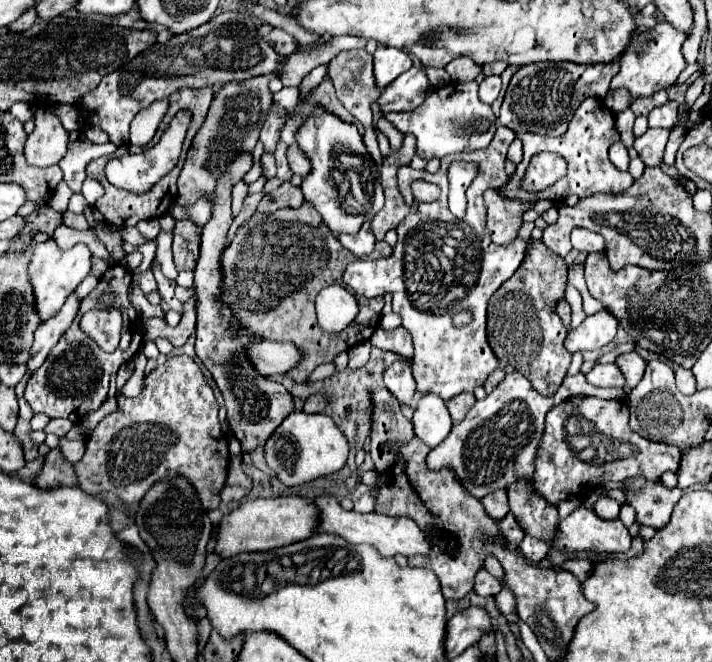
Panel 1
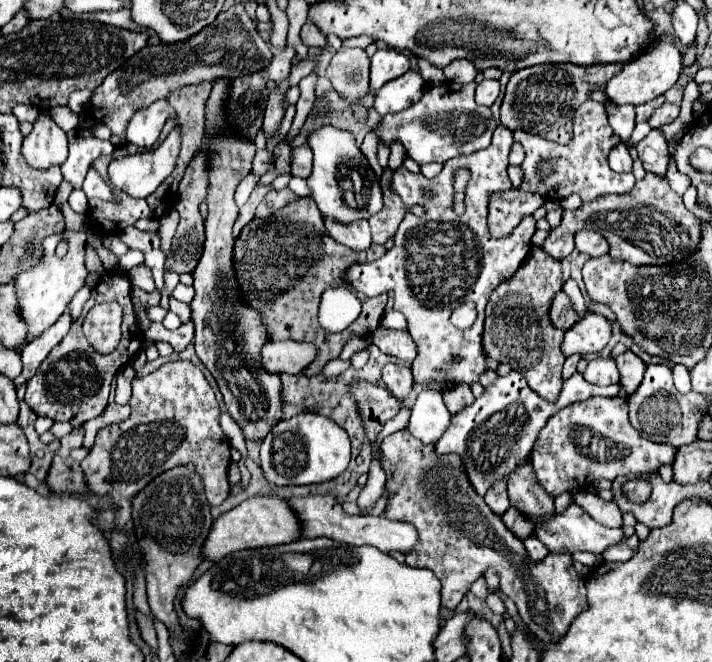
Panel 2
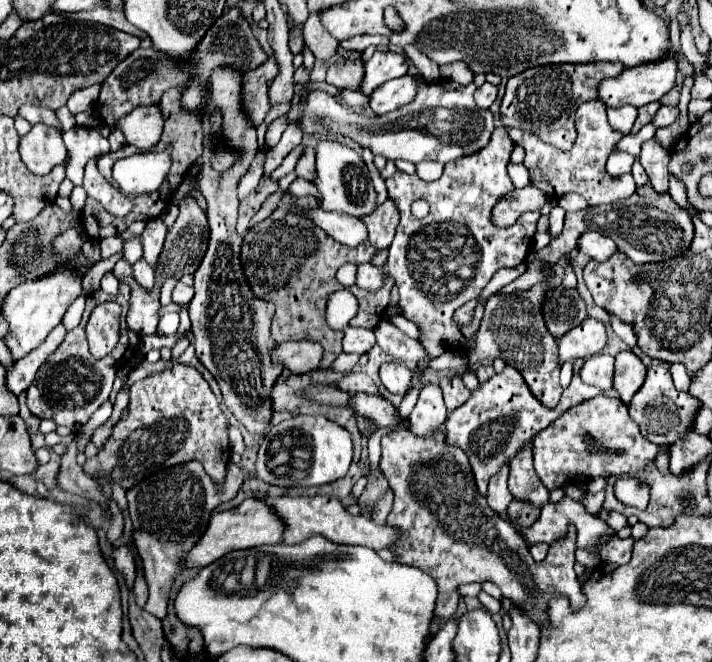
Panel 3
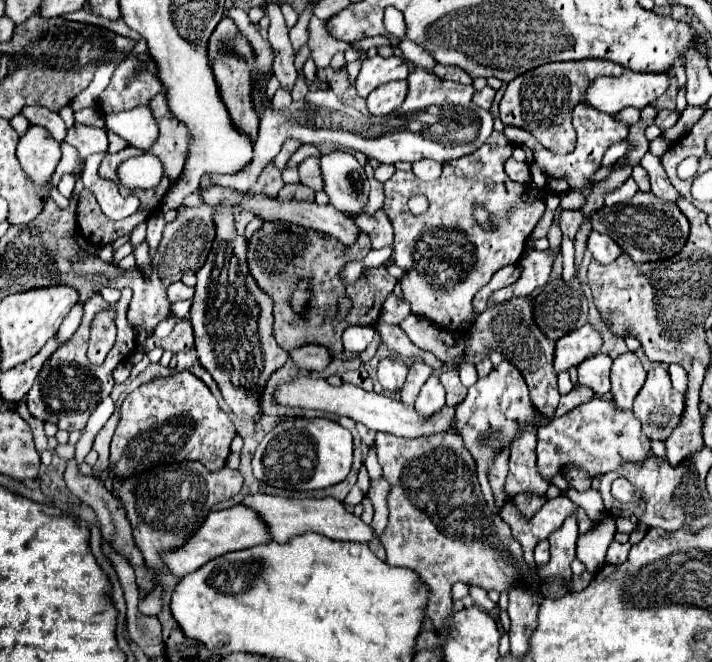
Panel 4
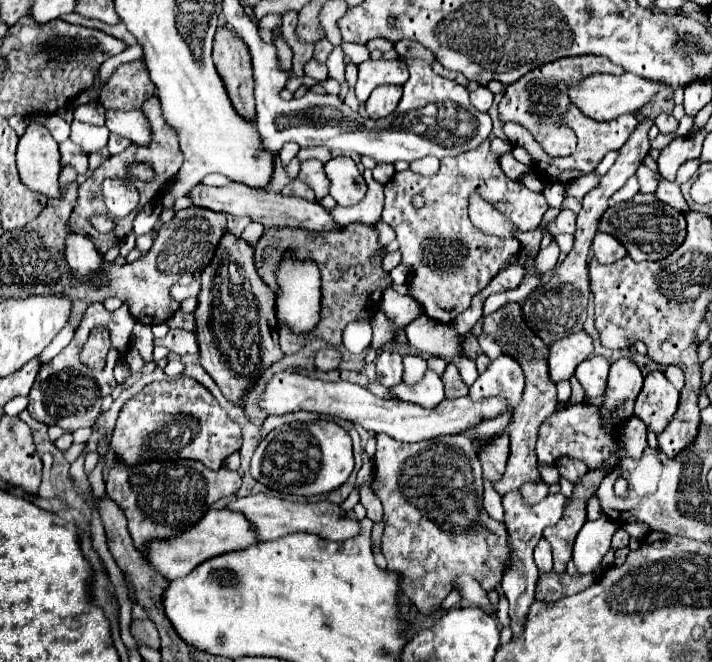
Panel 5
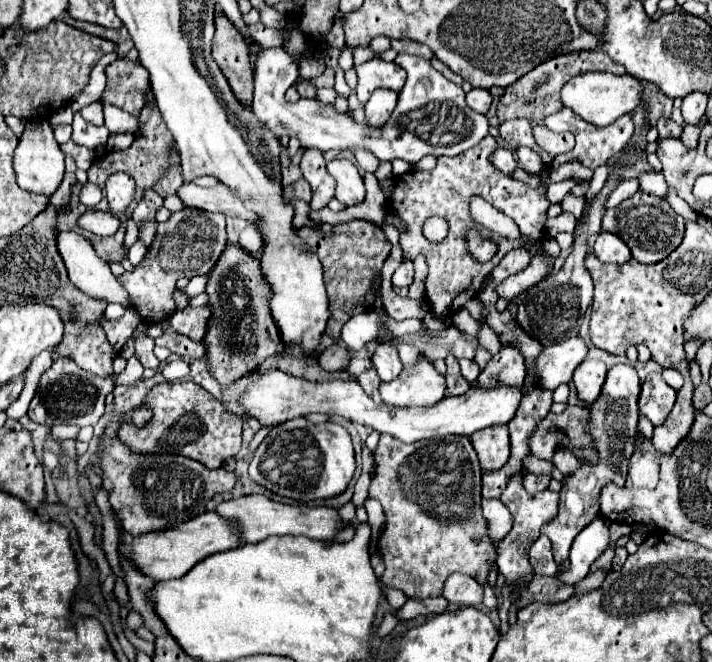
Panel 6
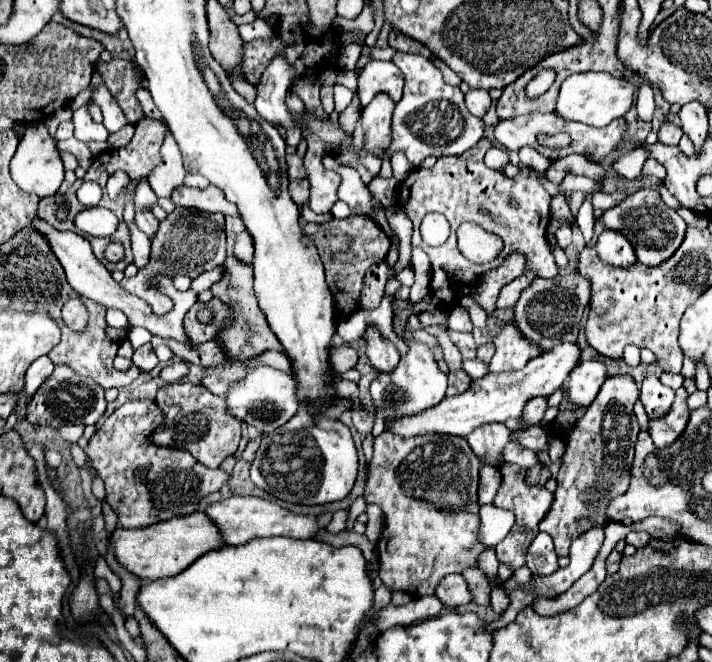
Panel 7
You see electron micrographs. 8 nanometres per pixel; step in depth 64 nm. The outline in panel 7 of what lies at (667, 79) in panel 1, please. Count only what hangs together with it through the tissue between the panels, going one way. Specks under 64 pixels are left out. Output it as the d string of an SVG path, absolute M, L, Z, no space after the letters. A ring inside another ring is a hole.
M588 72L588 74L572 74L564 80L560 94L558 94L558 104L556 104L556 114L564 116L568 120L584 122L588 126L604 128L612 120L622 118L634 104L634 94L636 86L626 80L626 78L614 78L608 72Z

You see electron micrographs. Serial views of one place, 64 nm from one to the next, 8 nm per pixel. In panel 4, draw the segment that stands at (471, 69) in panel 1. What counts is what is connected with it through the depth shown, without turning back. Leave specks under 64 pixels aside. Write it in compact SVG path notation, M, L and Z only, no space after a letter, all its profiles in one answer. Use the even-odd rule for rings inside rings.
M436 64L434 74L440 76L440 78L448 78L448 80L454 80L454 82L462 82L464 85L472 84L470 74L464 72L460 66L442 66L442 64Z

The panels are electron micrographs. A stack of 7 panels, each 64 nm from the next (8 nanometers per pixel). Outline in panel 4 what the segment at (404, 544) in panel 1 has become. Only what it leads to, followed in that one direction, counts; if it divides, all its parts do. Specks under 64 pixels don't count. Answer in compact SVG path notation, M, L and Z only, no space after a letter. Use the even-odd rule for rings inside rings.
M254 494L246 496L242 500L250 508L256 508L260 516L264 516L268 528L274 534L274 540L284 544L290 542L296 536L302 536L306 532L324 534L330 540L342 540L342 542L366 542L370 544L374 538L380 538L374 528L366 522L362 522L360 516L350 514L344 504L336 498L282 498L282 496L270 496L270 494Z

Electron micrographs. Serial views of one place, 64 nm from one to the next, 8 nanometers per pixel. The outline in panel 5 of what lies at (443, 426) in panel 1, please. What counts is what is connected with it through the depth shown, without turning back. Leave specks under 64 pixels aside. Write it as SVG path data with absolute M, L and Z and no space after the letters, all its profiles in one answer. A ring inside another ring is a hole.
M432 370L426 372L426 376L412 388L408 388L404 382L396 388L392 388L396 398L400 400L408 400L414 402L422 408L436 408L442 400L444 400L444 384L440 380L440 376Z

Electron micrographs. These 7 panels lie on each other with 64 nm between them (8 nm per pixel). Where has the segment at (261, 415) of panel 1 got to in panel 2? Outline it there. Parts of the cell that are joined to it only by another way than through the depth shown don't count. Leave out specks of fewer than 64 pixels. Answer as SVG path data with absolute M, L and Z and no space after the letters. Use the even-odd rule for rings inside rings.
M228 80L214 82L206 104L206 136L210 150L210 190L208 190L208 216L206 216L206 242L202 258L192 272L196 296L190 304L192 320L196 326L196 354L202 364L216 378L218 388L224 396L224 404L232 420L240 426L244 438L262 440L266 434L280 422L282 418L282 382L278 374L264 372L260 364L260 348L268 342L268 334L260 324L260 316L252 308L248 308L238 292L234 270L232 270L232 226L238 216L238 208L234 204L234 190L238 182L250 174L252 158L256 154L254 142L240 140L232 136L232 132L220 132L220 112L224 112L224 92L228 92Z

